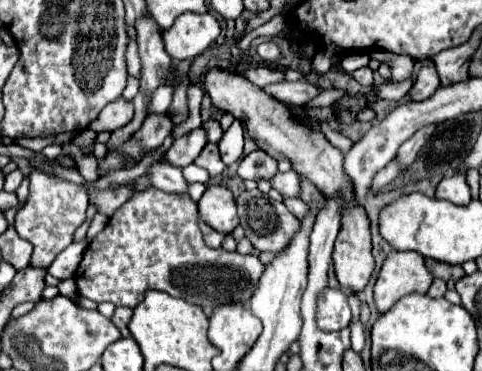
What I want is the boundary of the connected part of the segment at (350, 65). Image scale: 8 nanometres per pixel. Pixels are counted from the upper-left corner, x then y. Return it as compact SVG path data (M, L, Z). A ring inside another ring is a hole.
M355 52L347 54L347 56L341 60L341 64L343 64L343 68L345 68L347 72L355 72L357 68L367 66L367 62L369 62L369 56L367 56L367 54L355 54Z

